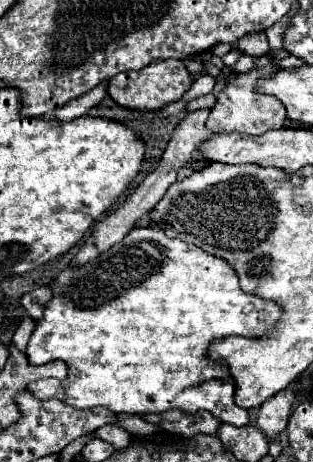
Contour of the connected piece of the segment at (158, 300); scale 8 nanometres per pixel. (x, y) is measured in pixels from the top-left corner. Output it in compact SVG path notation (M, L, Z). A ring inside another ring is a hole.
M136 227L124 237L124 241L114 245L108 253L104 253L104 255L96 257L94 261L90 261L86 267L82 267L82 269L64 269L52 285L54 285L54 297L46 305L44 317L36 321L36 329L34 329L34 333L30 337L30 343L28 343L28 349L26 349L26 357L32 365L44 365L48 361L62 359L68 365L68 377L62 382L58 379L49 378L28 385L28 391L32 391L36 397L40 397L40 399L52 399L54 397L54 399L60 399L68 405L76 405L76 409L108 407L114 413L138 413L138 415L164 413L164 411L172 411L172 409L180 409L184 413L210 411L222 423L228 423L228 425L234 425L234 427L248 425L248 411L238 407L236 401L234 401L234 379L232 379L230 367L222 361L212 361L208 357L208 349L214 341L220 341L222 337L230 337L230 335L240 335L240 337L268 335L278 325L278 321L282 317L282 309L276 301L268 301L268 299L260 299L252 293L244 293L240 289L240 281L236 277L236 271L232 271L232 267L224 259L220 259L216 255L210 255L204 249L194 249L194 245L186 245L180 239L172 239L160 229ZM204 381L208 381L208 387L198 387Z

